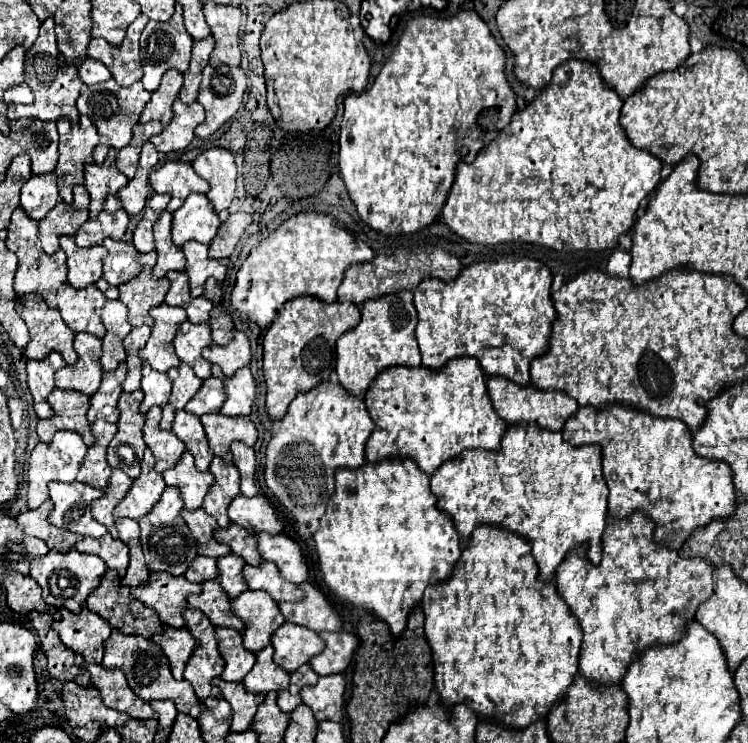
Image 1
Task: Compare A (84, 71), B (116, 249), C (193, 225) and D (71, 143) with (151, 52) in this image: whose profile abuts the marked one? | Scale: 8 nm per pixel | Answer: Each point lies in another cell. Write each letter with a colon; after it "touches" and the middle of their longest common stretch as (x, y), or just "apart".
A: apart
B: apart
C: apart
D: apart

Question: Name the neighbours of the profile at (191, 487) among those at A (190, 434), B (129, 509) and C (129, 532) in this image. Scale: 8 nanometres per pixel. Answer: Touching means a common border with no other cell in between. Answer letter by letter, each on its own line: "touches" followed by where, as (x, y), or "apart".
A: touches (194, 462)
B: touches (164, 480)
C: apart

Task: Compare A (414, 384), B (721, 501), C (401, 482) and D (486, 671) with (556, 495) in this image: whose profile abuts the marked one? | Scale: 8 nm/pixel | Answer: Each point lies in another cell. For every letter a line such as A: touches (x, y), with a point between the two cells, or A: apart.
A: touches (472, 448)
B: touches (601, 463)
C: touches (444, 510)
D: touches (520, 537)

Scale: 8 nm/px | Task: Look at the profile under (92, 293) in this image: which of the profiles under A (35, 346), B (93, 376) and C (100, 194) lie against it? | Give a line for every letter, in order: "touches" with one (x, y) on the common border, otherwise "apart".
A: touches (65, 321)
B: touches (89, 333)
C: apart

